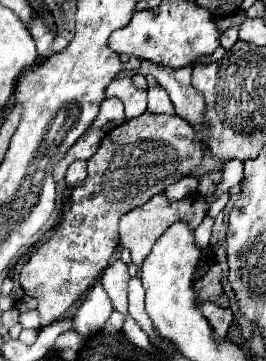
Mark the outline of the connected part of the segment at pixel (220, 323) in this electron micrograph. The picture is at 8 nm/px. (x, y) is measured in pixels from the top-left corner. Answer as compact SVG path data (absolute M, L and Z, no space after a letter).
M203 302L203 304L201 304L201 312L203 312L205 318L211 322L213 330L217 332L219 338L223 338L223 336L227 334L229 326L231 326L231 322L233 322L233 318L235 318L235 314L233 314L229 308L221 308L221 306L213 304L213 302Z

